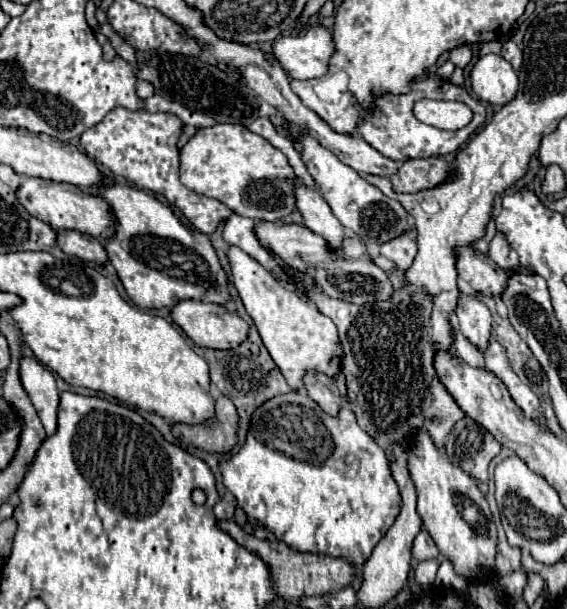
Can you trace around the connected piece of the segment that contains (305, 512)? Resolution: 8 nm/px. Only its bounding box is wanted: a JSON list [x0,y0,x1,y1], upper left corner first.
[219,390,401,570]

